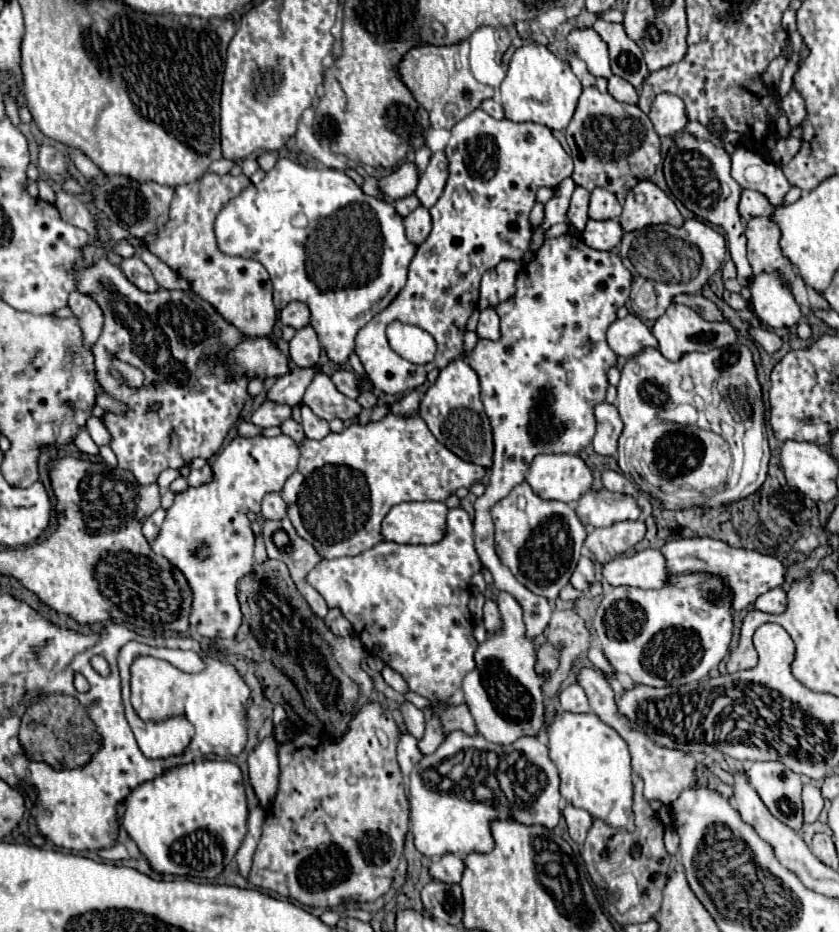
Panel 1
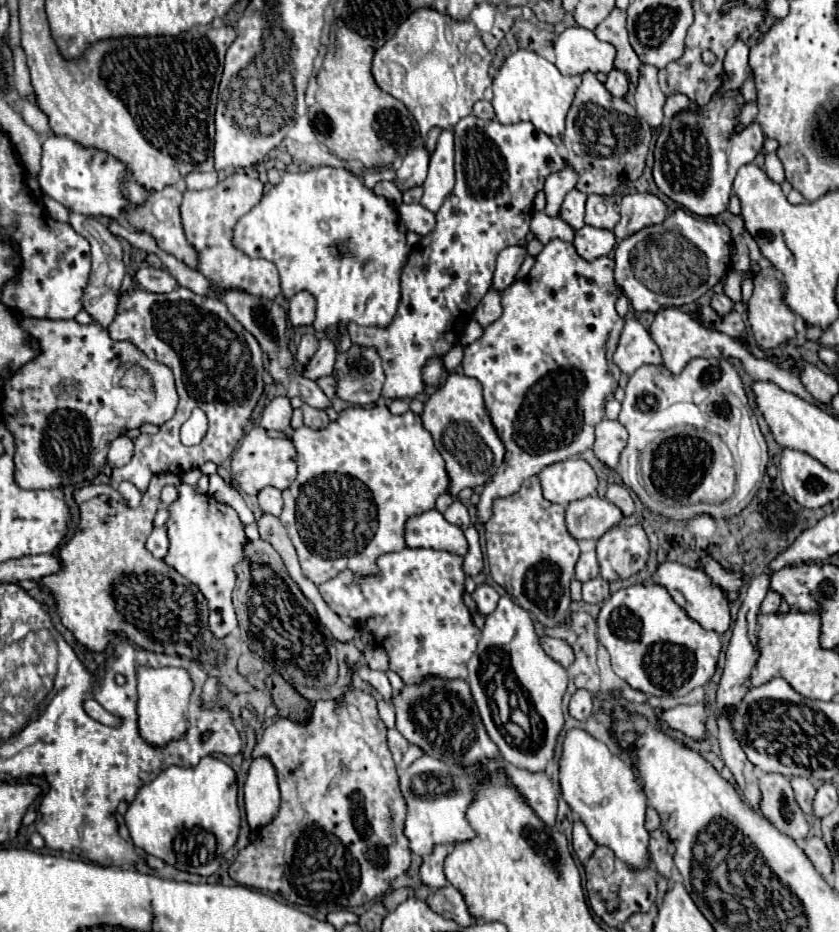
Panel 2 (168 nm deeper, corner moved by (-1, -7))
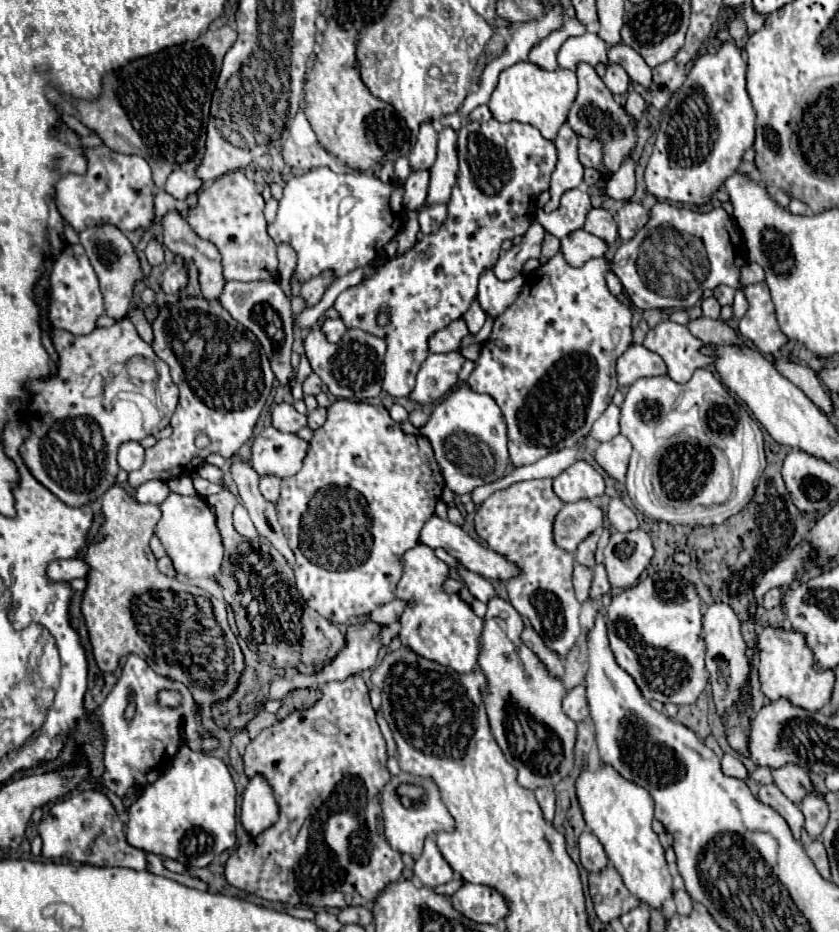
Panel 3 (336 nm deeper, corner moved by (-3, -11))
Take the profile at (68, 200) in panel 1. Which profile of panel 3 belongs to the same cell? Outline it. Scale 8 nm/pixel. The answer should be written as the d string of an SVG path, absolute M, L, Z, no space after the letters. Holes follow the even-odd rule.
M101 224L101 226L87 228L79 236L81 236L81 244L83 244L83 248L89 256L89 262L91 262L91 266L93 266L97 278L99 278L101 292L103 292L103 298L105 298L107 316L111 316L115 320L125 318L131 296L133 296L133 288L145 276L131 240L113 224Z

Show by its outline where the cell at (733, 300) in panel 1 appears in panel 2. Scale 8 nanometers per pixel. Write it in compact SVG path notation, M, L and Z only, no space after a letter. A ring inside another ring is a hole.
M715 294L713 296L713 300L711 300L711 306L721 314L721 316L725 316L725 314L729 314L731 310L733 310L733 300L729 298L729 296L725 296L725 294Z

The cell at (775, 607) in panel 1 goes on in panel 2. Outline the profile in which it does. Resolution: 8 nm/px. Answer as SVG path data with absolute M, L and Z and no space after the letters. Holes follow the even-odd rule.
M769 590L767 596L765 596L765 600L761 602L761 612L763 612L763 614L767 614L767 612L777 612L777 610L779 610L779 604L781 604L781 594Z

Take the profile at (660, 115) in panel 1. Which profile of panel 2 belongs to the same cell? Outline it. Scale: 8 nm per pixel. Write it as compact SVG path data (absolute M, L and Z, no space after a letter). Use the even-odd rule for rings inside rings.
M643 64L637 92L635 92L635 102L637 102L637 112L647 120L651 128L657 128L663 124L665 100L667 96L661 92L657 82L657 70L653 66Z

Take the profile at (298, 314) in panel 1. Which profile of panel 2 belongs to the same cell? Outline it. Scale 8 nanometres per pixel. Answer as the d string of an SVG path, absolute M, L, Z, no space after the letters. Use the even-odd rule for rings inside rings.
M299 292L295 294L295 298L291 298L289 302L289 322L293 328L309 328L315 320L315 298L311 298L311 294L307 292Z

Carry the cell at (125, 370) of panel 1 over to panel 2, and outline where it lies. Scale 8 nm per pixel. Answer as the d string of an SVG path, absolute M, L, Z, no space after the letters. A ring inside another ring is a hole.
M23 318L21 328L39 342L41 352L31 362L21 366L3 386L5 398L1 404L1 414L7 430L15 438L15 484L19 488L59 488L63 484L81 484L85 480L93 480L103 470L107 446L111 440L115 440L129 428L139 428L143 422L161 426L175 414L177 392L171 370L167 366L151 362L149 358L143 358L143 354L139 354L139 350L135 350L131 342L115 342L101 326L83 326L75 320ZM127 364L139 366L151 376L151 402L143 402L137 394L129 394L127 388L121 388L113 382L117 370L125 368Z

